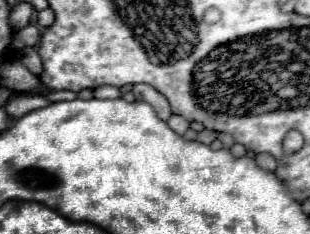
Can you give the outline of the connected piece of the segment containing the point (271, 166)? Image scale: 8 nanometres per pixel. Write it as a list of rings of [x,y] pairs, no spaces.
[[[257,154],[255,162],[259,168],[263,168],[267,172],[275,172],[275,168],[277,168],[277,160],[271,154]]]

